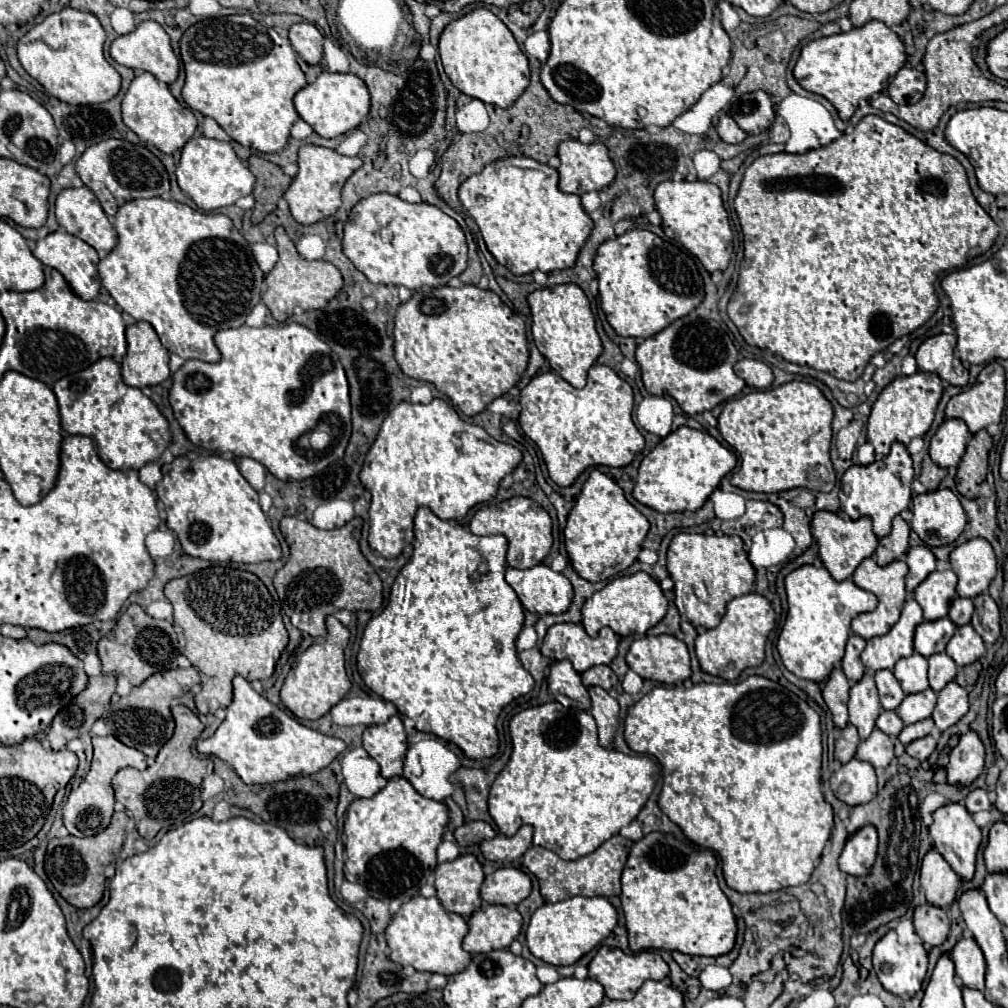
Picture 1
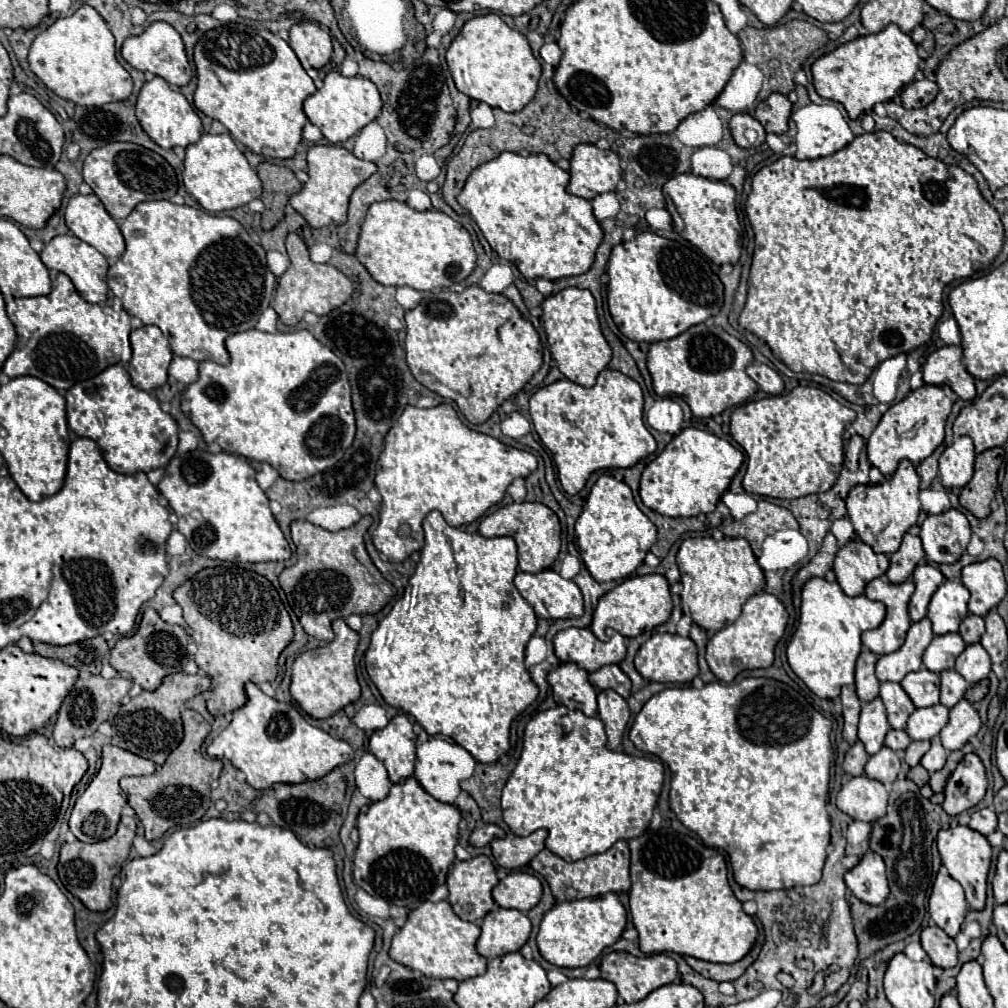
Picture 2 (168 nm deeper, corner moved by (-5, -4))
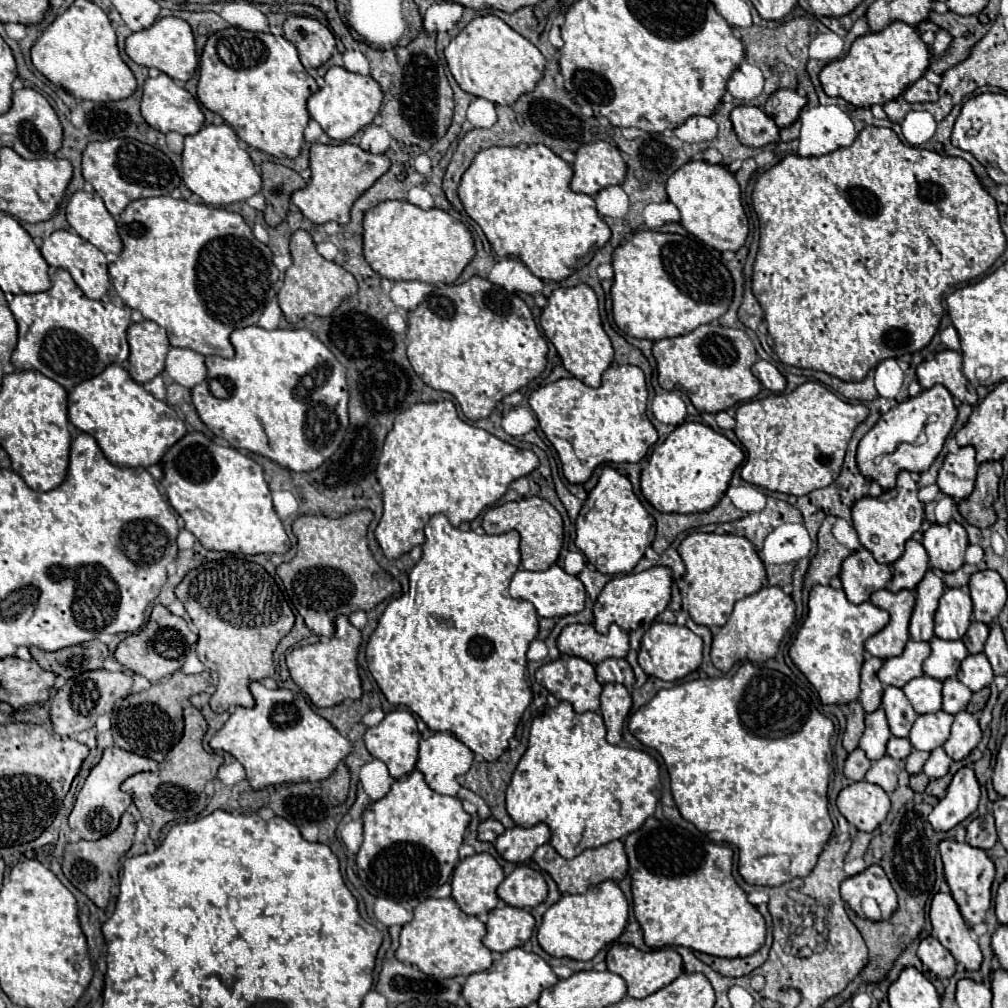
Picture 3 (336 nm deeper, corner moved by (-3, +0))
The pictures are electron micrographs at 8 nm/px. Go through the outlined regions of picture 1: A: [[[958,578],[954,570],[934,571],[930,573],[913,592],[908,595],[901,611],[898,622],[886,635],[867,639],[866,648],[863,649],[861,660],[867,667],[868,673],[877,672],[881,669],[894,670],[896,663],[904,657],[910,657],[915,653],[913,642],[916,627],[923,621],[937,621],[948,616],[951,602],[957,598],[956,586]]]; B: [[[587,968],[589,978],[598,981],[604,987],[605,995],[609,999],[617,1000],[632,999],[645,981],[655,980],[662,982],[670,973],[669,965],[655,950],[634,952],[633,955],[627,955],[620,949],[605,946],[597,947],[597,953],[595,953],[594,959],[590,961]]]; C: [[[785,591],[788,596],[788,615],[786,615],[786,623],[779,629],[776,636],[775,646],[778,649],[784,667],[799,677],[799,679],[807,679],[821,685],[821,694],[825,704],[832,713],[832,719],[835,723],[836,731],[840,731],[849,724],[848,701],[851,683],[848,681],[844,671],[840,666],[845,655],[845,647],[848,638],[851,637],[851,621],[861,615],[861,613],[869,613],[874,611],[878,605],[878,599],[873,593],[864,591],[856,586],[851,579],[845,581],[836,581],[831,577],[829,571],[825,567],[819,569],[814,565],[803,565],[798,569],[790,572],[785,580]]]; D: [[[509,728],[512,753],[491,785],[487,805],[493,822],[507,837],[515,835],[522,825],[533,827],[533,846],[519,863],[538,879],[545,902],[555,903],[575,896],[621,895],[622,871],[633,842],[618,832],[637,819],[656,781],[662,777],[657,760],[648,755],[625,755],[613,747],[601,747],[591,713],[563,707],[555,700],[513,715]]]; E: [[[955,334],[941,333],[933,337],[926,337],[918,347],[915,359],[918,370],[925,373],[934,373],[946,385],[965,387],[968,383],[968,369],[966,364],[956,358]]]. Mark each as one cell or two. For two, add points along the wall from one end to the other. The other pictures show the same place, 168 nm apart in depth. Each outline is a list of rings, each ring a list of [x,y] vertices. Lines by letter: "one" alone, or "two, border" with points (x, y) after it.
A: two, border (912, 594), (913, 599), (921, 608), (922, 616), (925, 620)
B: one
C: two, border (839, 665), (831, 671), (828, 678), (821, 685)
D: two, border (617, 834), (610, 836), (591, 852), (569, 860), (561, 858), (541, 845), (533, 846)
E: one

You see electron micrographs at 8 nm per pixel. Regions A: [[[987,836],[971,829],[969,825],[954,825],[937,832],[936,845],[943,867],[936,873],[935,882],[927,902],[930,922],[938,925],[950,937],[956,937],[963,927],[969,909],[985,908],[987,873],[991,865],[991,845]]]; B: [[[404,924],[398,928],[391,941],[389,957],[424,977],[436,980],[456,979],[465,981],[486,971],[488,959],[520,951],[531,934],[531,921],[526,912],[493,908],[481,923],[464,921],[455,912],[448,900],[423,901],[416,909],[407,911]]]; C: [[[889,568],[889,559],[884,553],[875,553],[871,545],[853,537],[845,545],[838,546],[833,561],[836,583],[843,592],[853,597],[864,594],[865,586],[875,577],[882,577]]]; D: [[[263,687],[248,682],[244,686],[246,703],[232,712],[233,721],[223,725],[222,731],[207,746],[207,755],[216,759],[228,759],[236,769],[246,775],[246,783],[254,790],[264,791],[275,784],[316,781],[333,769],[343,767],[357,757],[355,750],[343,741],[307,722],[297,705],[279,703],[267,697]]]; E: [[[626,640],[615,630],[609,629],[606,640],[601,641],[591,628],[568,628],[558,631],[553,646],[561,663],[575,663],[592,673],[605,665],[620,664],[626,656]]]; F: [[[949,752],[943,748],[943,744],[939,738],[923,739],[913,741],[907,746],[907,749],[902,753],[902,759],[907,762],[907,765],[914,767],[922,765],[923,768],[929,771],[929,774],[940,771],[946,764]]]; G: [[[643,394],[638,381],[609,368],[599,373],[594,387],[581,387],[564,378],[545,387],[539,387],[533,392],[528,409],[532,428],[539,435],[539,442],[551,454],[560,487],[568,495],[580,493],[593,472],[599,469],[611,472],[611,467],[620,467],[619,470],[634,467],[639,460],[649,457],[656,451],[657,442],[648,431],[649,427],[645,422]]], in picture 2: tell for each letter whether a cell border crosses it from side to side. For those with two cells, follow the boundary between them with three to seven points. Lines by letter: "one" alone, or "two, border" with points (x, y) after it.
A: two, border (943, 866), (962, 887), (970, 908)
B: two, border (479, 923), (480, 932), (475, 941), (475, 949), (487, 959)
C: one
D: one
E: one
F: two, border (932, 740), (919, 760), (920, 763)
G: one

